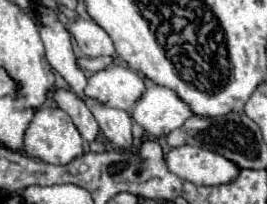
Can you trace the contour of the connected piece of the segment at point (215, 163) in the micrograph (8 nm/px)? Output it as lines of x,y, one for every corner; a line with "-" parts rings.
192,145
170,149
166,153
166,165
180,179
198,185
228,183
240,171
238,165
224,159
222,155

